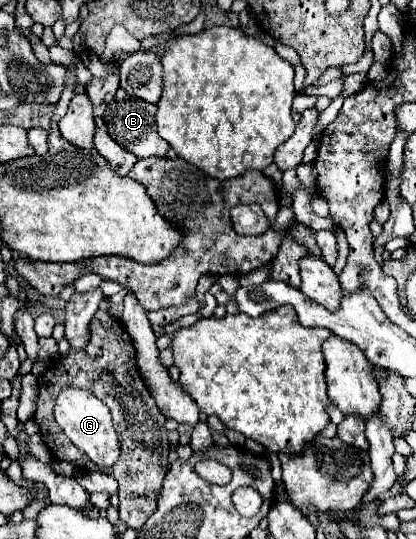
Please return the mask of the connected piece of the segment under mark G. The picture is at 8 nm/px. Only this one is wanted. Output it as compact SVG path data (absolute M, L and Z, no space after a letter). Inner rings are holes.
M64 388L56 396L54 406L56 422L64 430L64 434L70 438L74 446L78 446L94 464L98 466L112 466L120 456L120 440L116 436L110 410L102 400L98 400L92 392L80 390L80 388Z

